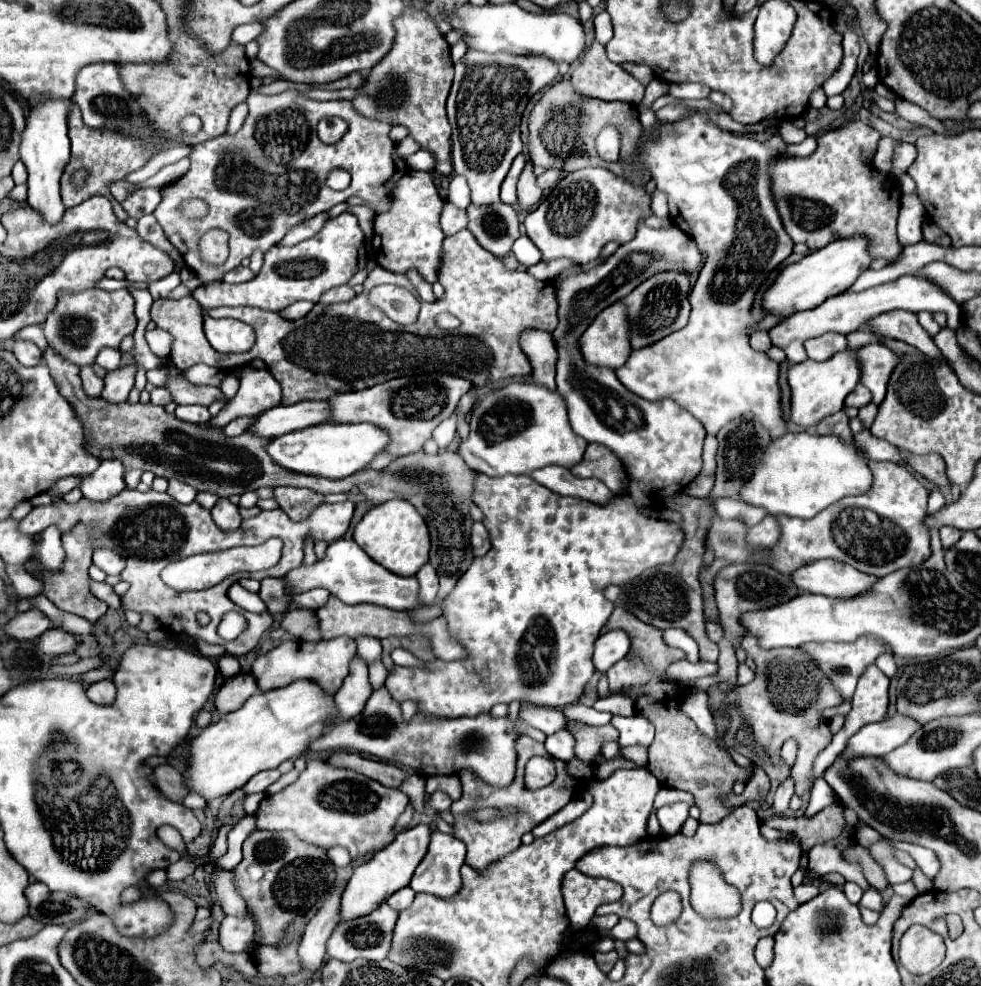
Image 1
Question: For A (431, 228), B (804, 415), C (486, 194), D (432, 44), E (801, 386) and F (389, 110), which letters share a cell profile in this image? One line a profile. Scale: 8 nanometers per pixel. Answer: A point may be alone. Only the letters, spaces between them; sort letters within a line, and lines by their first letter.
A
B E
C
D F

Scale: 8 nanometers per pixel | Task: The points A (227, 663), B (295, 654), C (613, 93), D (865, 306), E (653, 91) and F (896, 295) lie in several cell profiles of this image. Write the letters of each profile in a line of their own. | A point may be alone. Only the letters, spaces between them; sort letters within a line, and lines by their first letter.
A
B
C
D F
E

